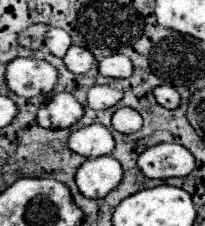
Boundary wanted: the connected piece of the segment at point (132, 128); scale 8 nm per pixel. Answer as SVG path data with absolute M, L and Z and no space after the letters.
M119 108L113 114L111 122L113 122L113 128L117 132L121 132L121 134L133 134L133 132L137 132L143 126L143 118L133 108Z

